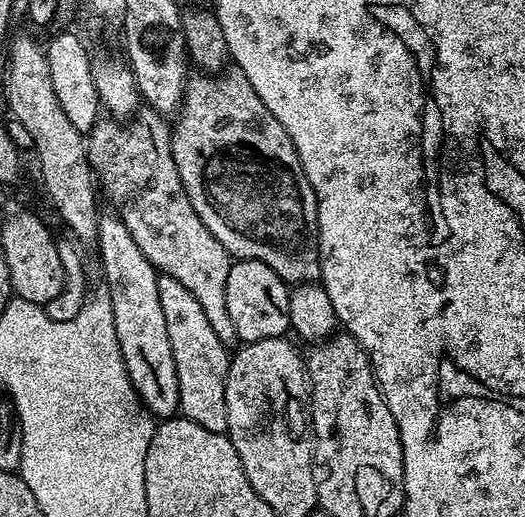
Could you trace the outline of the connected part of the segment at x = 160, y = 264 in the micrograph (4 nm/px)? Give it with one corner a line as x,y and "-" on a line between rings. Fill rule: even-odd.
142,107
133,114
132,120
131,125
122,125
126,123
118,119
99,119
86,137
86,154
100,186
101,196
110,200
109,208
117,213
124,227
128,227
132,239
136,239
136,247
144,251
144,259
148,259
148,263
152,263
159,274
176,279
176,283
188,287
188,291
196,295
196,303
204,307
204,315
208,315
208,323
212,323
212,331
216,331
220,343
233,346
238,336
226,306
228,271
232,264
230,253
222,246
220,239
216,239
208,227
204,227
184,191
184,183
180,183
180,171
176,171
176,159
172,159
172,129
167,118
151,107

